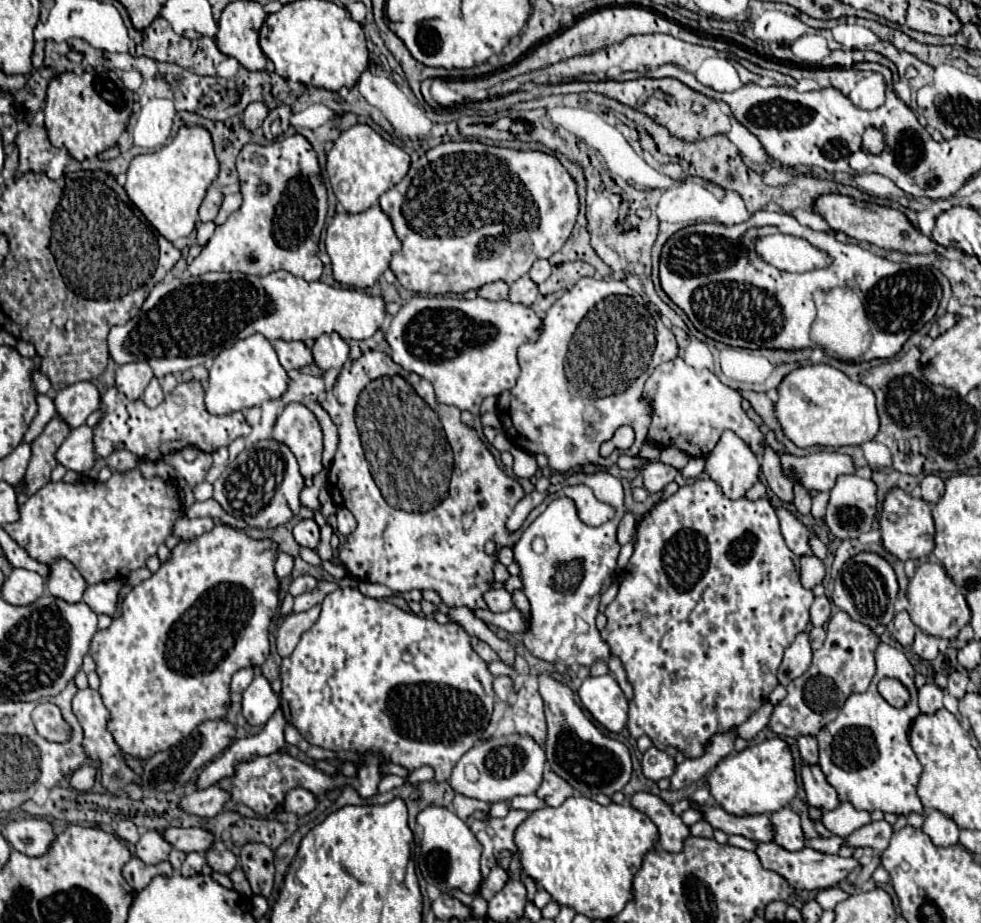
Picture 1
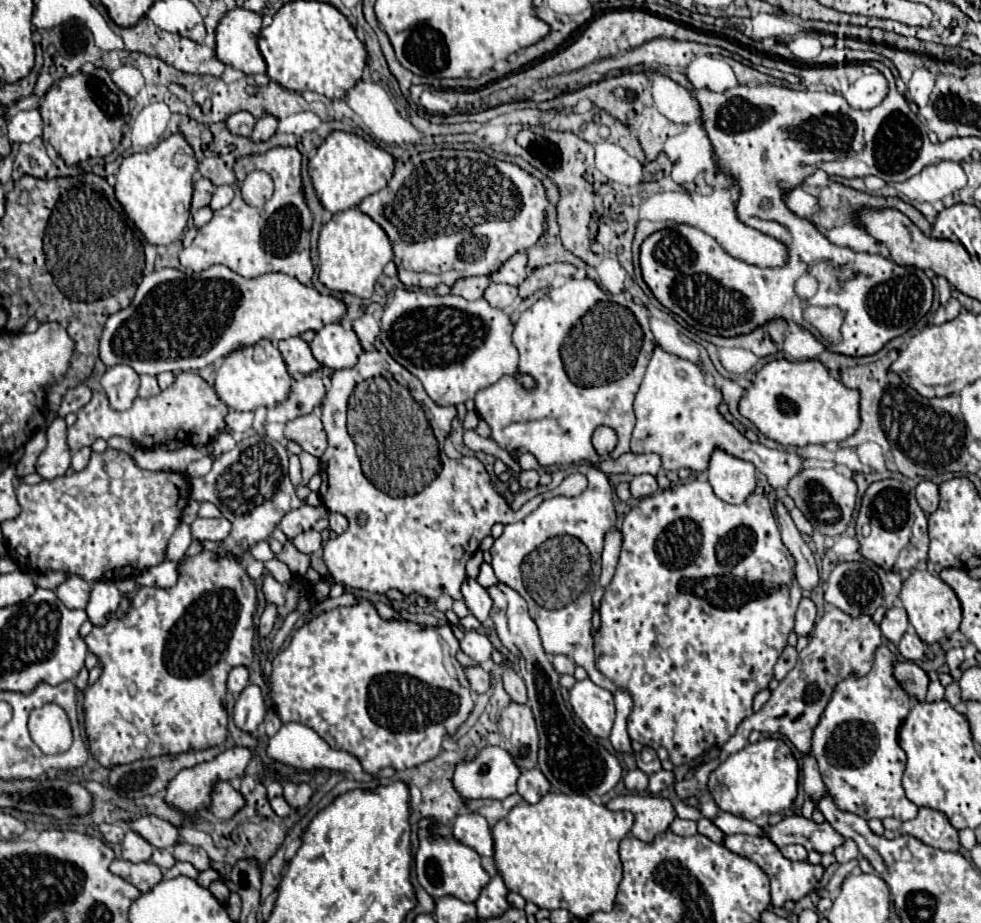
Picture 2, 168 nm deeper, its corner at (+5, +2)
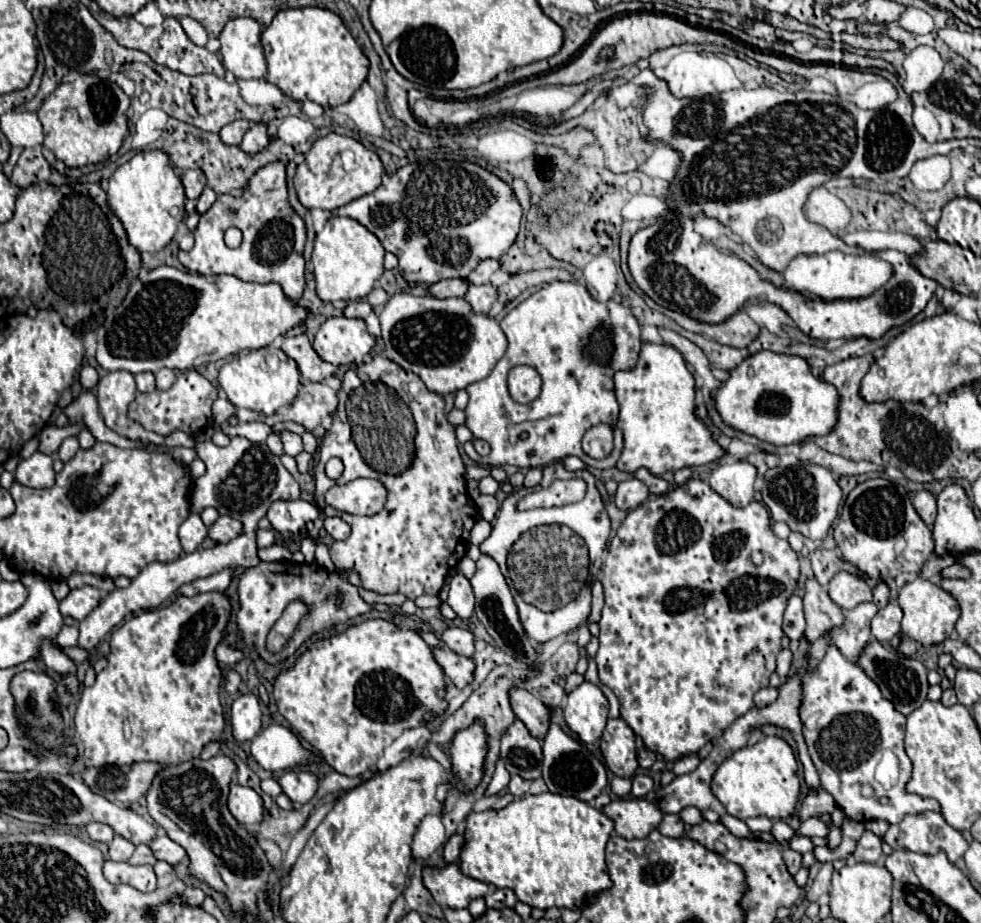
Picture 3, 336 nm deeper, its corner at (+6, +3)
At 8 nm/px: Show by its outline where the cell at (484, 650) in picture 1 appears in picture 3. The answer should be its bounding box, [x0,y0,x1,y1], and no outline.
[441,626,475,658]

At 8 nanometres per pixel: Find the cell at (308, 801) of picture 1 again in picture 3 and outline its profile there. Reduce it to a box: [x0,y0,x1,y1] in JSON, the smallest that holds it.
[279,770,317,804]

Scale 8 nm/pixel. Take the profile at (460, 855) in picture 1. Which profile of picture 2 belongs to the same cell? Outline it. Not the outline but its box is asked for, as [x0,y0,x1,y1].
[416,819,490,903]

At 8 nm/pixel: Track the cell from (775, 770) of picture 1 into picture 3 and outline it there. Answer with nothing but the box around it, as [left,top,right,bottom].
[711,736,799,820]

